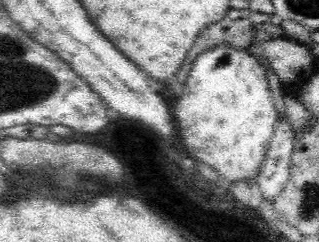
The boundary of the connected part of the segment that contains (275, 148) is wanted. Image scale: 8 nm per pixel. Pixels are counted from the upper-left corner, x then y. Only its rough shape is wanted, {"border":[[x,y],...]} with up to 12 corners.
{"border":[[277,117],[256,181],[275,200],[290,179],[296,133]]}

